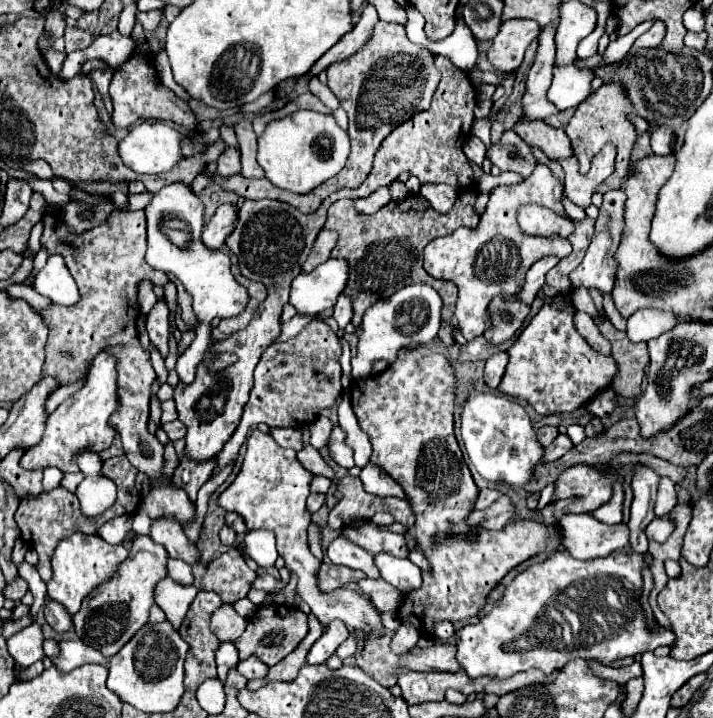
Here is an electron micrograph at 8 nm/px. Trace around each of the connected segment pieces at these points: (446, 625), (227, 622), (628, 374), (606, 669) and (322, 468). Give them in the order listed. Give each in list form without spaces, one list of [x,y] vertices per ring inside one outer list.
[[[437,622],[437,624],[435,624],[434,638],[447,641],[451,636],[454,635],[454,632],[455,630],[451,622]]]
[[[223,604],[211,616],[211,630],[221,642],[237,640],[247,626],[247,620],[237,614],[233,604]]]
[[[599,290],[589,292],[595,306],[597,306],[597,316],[595,322],[601,330],[601,334],[611,342],[611,356],[619,362],[619,374],[613,378],[611,388],[615,390],[617,396],[623,398],[637,398],[641,396],[641,382],[645,378],[645,368],[649,366],[649,352],[647,352],[647,342],[631,342],[627,338],[627,332],[617,330],[611,320],[605,316],[603,310],[603,294]]]
[[[587,660],[587,664],[595,674],[599,674],[599,678],[613,680],[621,686],[625,686],[631,678],[641,678],[643,676],[643,670],[641,670],[639,662],[633,662],[631,666],[609,666],[609,664],[603,664],[603,662],[597,662],[597,660]]]
[[[307,428],[303,430],[303,450],[297,452],[297,458],[313,474],[321,474],[321,476],[327,476],[327,478],[335,476],[333,466],[329,466],[325,462],[325,458],[319,454],[319,450],[311,446],[311,442],[309,442],[309,430]]]

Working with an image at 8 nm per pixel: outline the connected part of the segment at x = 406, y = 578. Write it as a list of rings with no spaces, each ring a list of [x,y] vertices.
[[[389,552],[375,554],[375,566],[385,582],[393,584],[403,594],[421,586],[421,570],[409,558],[399,558]]]

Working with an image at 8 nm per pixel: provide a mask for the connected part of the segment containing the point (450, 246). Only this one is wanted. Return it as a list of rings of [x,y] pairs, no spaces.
[[[537,164],[533,174],[515,186],[497,186],[489,194],[489,202],[477,228],[457,228],[453,234],[431,240],[425,246],[425,270],[441,280],[453,280],[459,286],[459,300],[455,318],[459,322],[459,332],[465,340],[475,340],[487,328],[491,328],[489,304],[495,296],[515,296],[523,282],[525,274],[543,256],[567,256],[571,254],[571,242],[563,236],[535,238],[523,234],[517,222],[519,208],[525,204],[537,204],[553,210],[561,218],[567,218],[563,206],[563,184],[555,178],[547,164]]]

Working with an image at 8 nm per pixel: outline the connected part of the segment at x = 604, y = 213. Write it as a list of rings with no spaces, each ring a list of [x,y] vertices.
[[[621,190],[605,192],[603,206],[599,208],[599,218],[595,220],[595,236],[591,238],[591,244],[587,248],[587,254],[585,254],[581,266],[577,266],[571,272],[571,282],[575,282],[575,288],[579,288],[579,286],[599,288],[601,292],[611,292],[613,290],[617,264],[611,258],[611,254],[615,252],[613,248],[617,248],[617,244],[621,240],[621,232],[623,232],[623,202],[625,202],[625,194]]]

